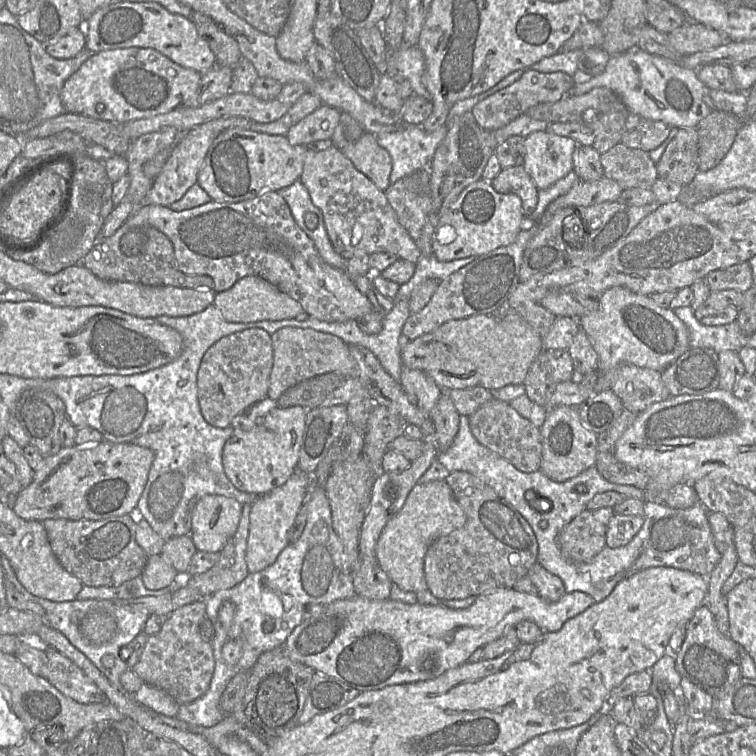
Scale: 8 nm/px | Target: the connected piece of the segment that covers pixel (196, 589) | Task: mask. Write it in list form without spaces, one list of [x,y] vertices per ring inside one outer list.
[[[251,504],[242,505],[242,512],[237,530],[233,537],[219,552],[219,560],[211,569],[201,574],[189,576],[185,585],[173,589],[160,596],[144,596],[136,599],[111,601],[114,601],[119,606],[133,607],[138,610],[144,610],[148,612],[149,615],[169,615],[172,611],[183,605],[192,603],[197,600],[205,600],[209,595],[219,590],[228,589],[239,584],[249,574],[245,557],[251,506]]]

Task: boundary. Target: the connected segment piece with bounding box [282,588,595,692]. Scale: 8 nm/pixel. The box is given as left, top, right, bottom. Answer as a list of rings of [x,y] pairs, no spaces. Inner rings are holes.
[[[513,588],[498,589],[477,596],[473,605],[459,610],[438,605],[406,604],[390,598],[372,600],[354,595],[327,605],[325,613],[320,617],[303,621],[293,629],[282,647],[292,660],[313,668],[316,673],[329,675],[360,692],[379,690],[390,685],[434,679],[468,662],[476,649],[497,640],[507,628],[515,627],[523,620],[534,622],[543,633],[556,632],[567,620],[584,612],[594,603],[590,595],[579,591],[566,592],[558,601],[548,603],[538,595],[518,592]]]

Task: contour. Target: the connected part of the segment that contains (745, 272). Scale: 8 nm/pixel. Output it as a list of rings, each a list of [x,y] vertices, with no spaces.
[[[748,262],[710,272],[704,280],[711,292],[736,290],[743,293],[753,286],[752,270]]]

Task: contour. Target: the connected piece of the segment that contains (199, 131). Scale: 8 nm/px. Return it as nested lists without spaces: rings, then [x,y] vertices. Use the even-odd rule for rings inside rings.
[[[241,116],[222,117],[205,122],[181,134],[178,141],[171,148],[170,155],[161,172],[153,180],[152,186],[142,204],[168,207],[170,204],[180,200],[188,189],[197,182],[198,173],[214,139],[227,129],[240,128],[249,130],[253,122]]]

